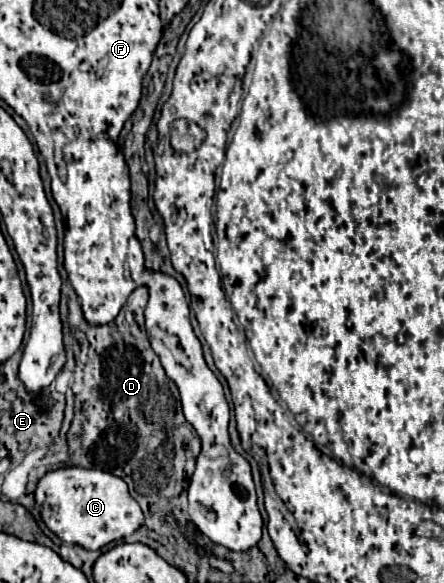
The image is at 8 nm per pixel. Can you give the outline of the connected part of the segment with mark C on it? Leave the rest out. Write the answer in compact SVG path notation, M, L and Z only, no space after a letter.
M63 467L45 473L37 483L35 503L39 505L43 523L59 539L91 551L131 535L143 523L141 507L129 495L127 483L121 477L101 469Z

